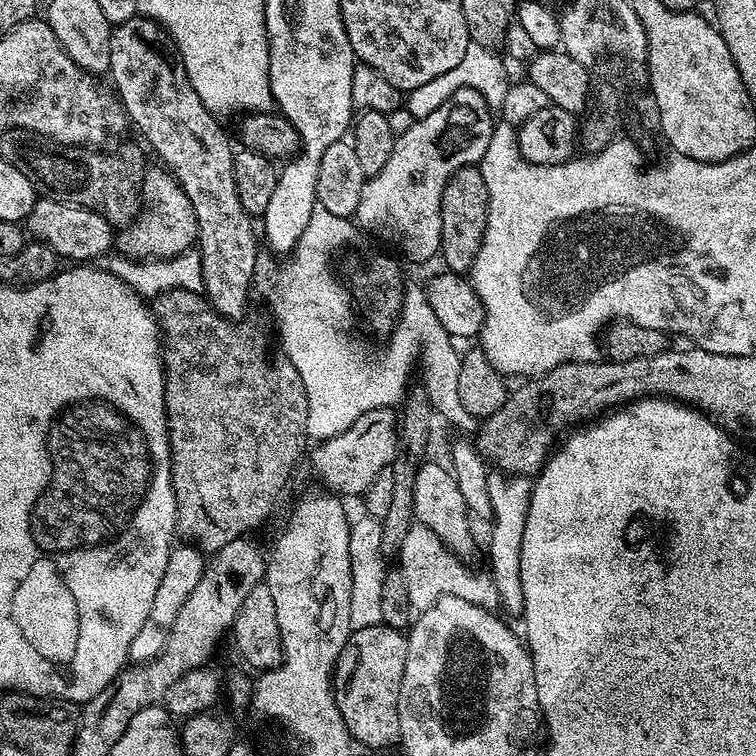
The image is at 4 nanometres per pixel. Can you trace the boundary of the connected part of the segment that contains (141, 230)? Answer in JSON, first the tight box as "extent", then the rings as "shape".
{"extent":[114,169,199,259],"shape":[[[163,169],[150,170],[141,179],[142,204],[146,206],[146,220],[129,223],[117,233],[114,244],[121,255],[132,259],[170,258],[189,251],[199,239],[197,218],[193,206],[176,180]]]}

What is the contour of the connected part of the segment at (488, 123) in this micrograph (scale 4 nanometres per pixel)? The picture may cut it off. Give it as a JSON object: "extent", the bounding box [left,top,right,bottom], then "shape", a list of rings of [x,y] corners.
{"extent":[354,86,494,264],"shape":[[[460,86],[455,92],[449,96],[448,101],[442,106],[438,106],[438,110],[434,110],[434,114],[426,114],[425,116],[413,119],[410,130],[399,133],[396,138],[396,145],[394,150],[390,154],[389,160],[386,162],[386,166],[382,166],[382,170],[378,170],[378,174],[367,177],[364,183],[364,188],[361,190],[361,202],[357,206],[354,220],[361,229],[364,228],[368,232],[373,232],[376,236],[381,236],[384,240],[389,240],[396,248],[401,248],[404,251],[403,259],[405,261],[413,260],[416,264],[424,264],[427,260],[437,259],[440,251],[440,239],[442,238],[442,194],[444,193],[444,187],[448,185],[448,180],[455,174],[460,168],[471,168],[479,165],[480,160],[486,154],[486,150],[490,146],[490,138],[492,137],[492,130],[494,127],[494,115],[493,109],[487,104],[486,98],[476,89]]]}

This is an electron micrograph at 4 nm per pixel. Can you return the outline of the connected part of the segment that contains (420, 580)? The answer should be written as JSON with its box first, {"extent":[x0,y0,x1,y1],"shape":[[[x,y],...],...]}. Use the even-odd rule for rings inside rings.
{"extent":[398,522,500,613],"shape":[[[416,522],[409,528],[406,538],[400,547],[398,570],[406,578],[406,590],[410,590],[410,602],[417,613],[426,611],[440,596],[461,596],[474,606],[482,606],[489,610],[500,608],[498,586],[492,581],[487,571],[471,572],[451,548],[447,548],[426,525]]]}

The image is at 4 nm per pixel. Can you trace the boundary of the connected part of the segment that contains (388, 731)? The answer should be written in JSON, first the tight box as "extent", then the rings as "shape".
{"extent":[334,624,407,748],"shape":[[[389,624],[357,628],[349,636],[336,663],[334,691],[342,722],[346,722],[348,733],[357,745],[388,748],[399,741],[398,694],[406,670],[407,653],[407,635]]]}

